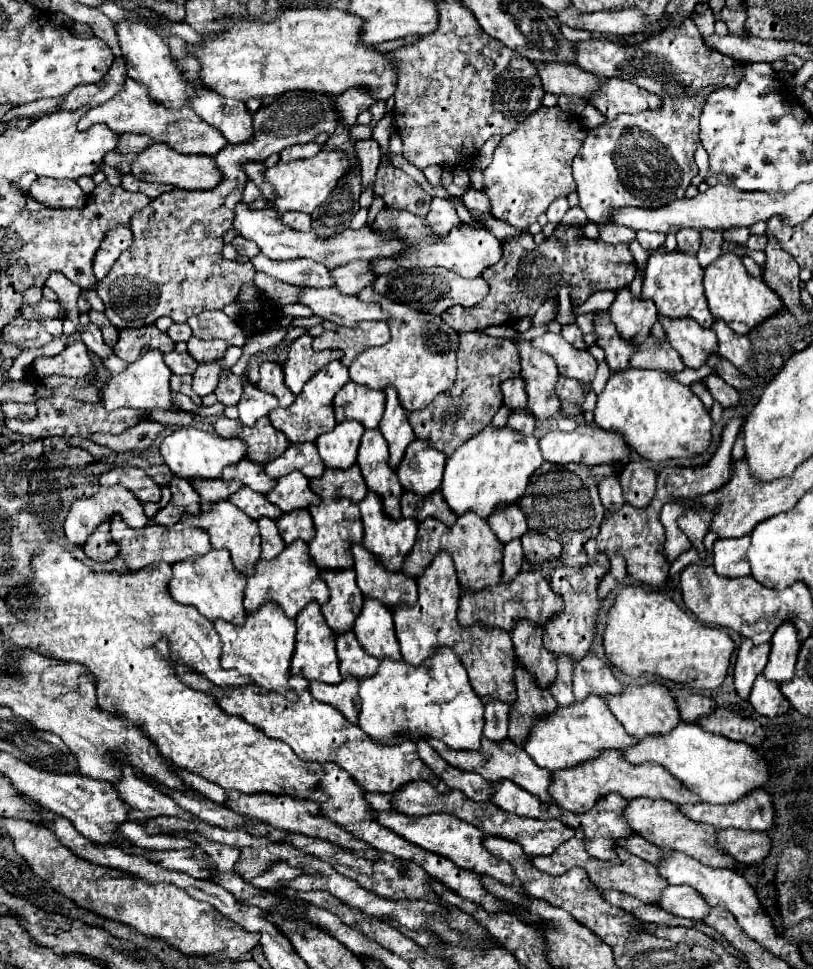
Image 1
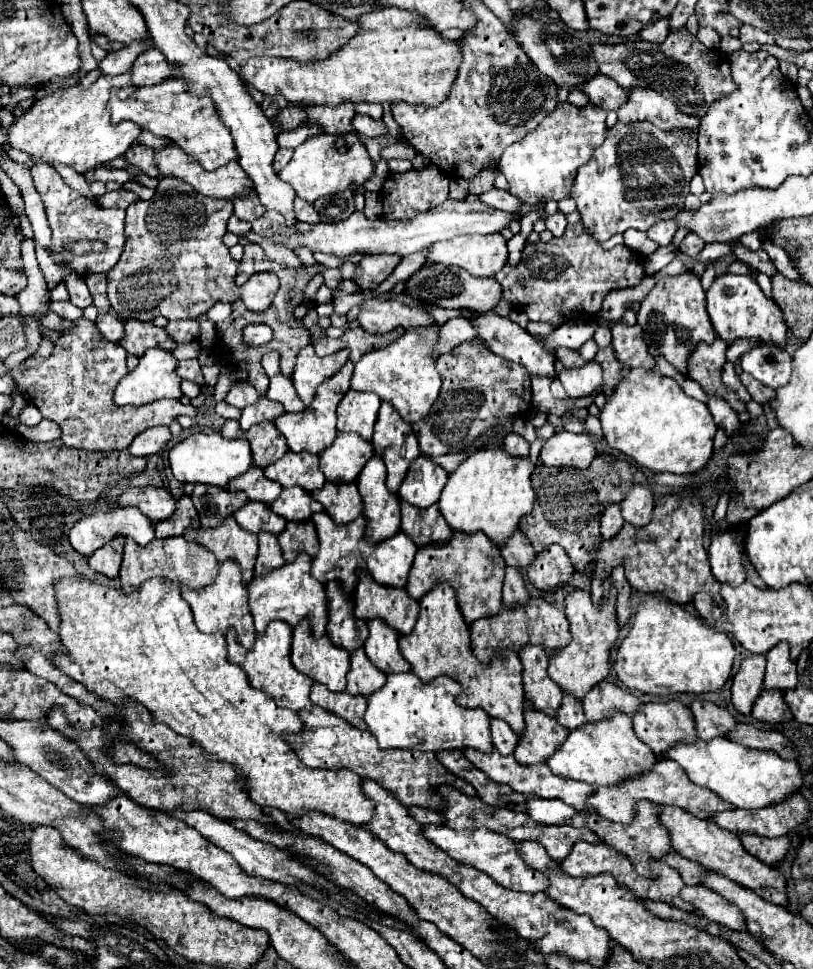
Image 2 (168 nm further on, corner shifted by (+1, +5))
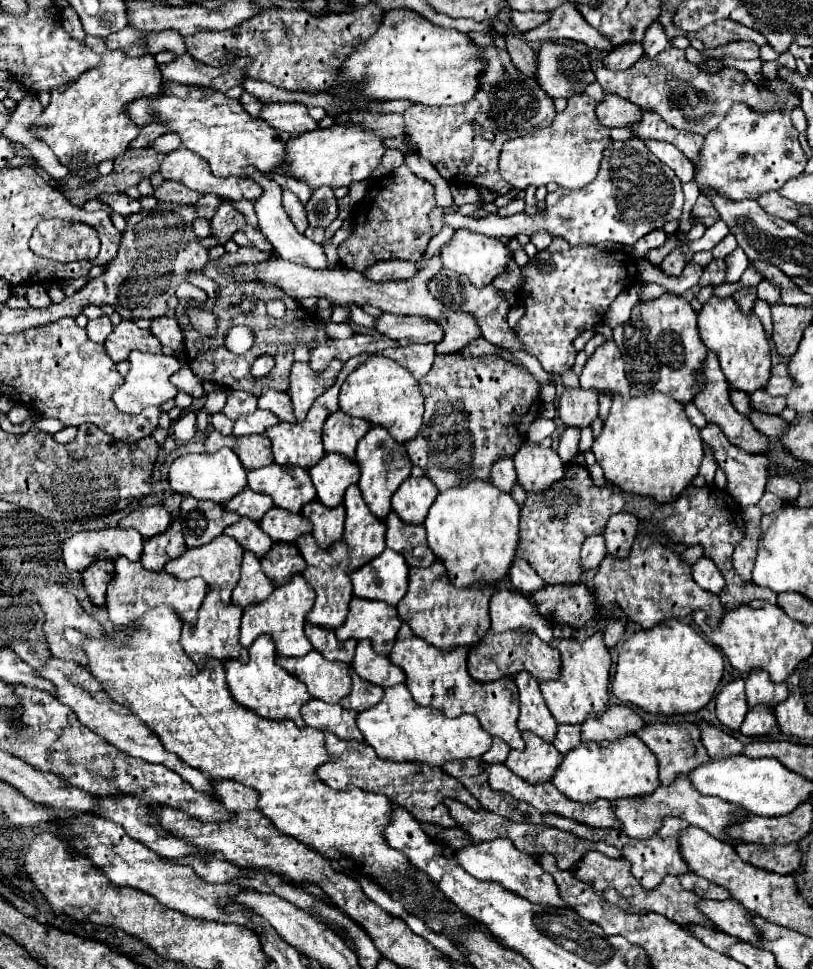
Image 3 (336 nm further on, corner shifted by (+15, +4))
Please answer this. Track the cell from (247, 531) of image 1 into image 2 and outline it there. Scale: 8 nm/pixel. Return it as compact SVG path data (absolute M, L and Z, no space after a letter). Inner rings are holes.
M232 517L226 519L226 523L222 523L222 527L216 527L214 531L198 529L198 531L188 531L184 537L212 551L218 563L228 561L228 559L236 561L242 569L242 583L248 585L252 581L258 539L256 535L242 531L242 527L238 527L238 523L234 523Z

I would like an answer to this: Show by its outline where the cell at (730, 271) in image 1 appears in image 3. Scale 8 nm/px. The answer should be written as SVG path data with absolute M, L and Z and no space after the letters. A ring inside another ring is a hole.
M712 296L698 312L698 330L704 346L718 354L722 372L726 374L730 388L744 392L764 388L770 376L770 340L766 338L764 326L754 312L744 314L742 308L732 300L732 296Z

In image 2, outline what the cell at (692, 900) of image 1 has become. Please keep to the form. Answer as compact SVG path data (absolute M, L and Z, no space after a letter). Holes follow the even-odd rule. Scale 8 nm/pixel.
M686 885L680 895L684 901L692 903L702 917L712 919L714 923L720 923L732 931L746 931L746 917L742 915L742 911L716 891L704 885Z

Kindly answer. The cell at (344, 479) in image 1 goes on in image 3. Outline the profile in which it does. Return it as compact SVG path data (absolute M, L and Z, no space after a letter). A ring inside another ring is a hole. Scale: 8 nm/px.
M312 500L304 506L302 514L306 518L310 518L310 522L314 526L312 534L322 548L326 548L332 542L342 538L344 518L346 518L346 510L342 504L336 508L328 508L328 506L320 504L320 500Z

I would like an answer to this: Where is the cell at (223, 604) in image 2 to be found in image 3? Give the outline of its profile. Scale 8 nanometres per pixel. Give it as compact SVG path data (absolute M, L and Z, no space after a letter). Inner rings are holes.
M210 588L200 606L196 624L192 624L192 628L188 628L188 624L182 624L180 644L186 650L186 654L192 656L192 660L196 660L196 664L202 664L202 660L210 656L218 660L226 660L226 658L238 660L240 658L242 662L248 662L248 650L244 650L242 644L238 642L240 618L242 618L242 610L236 608L236 604L224 604L220 600L220 590Z

